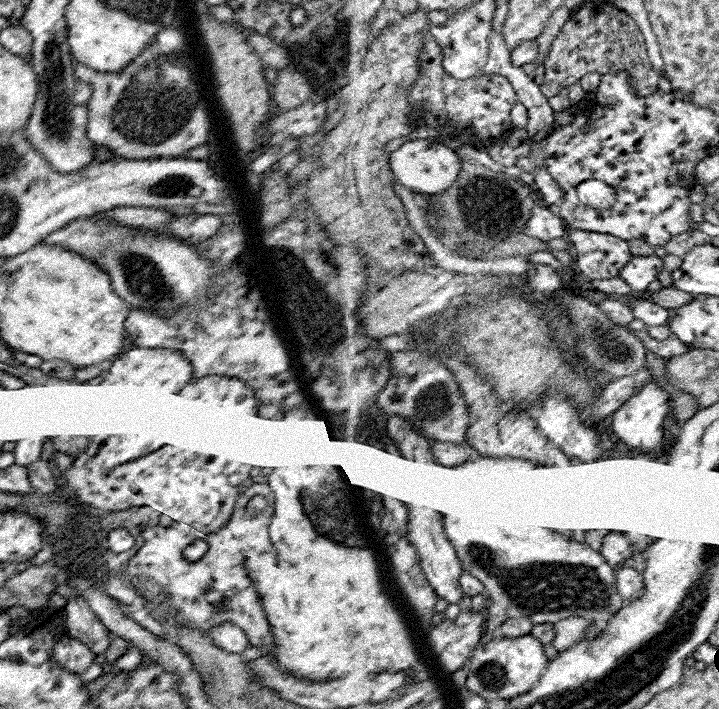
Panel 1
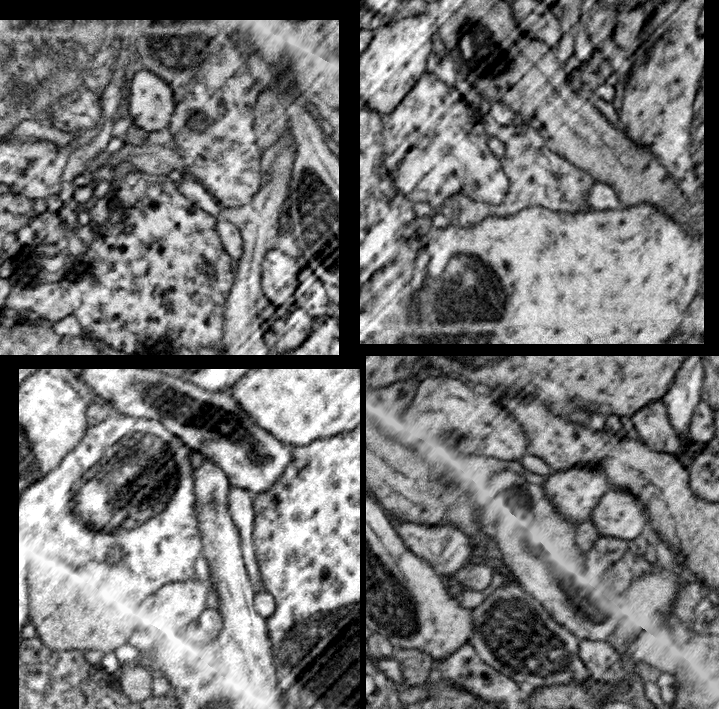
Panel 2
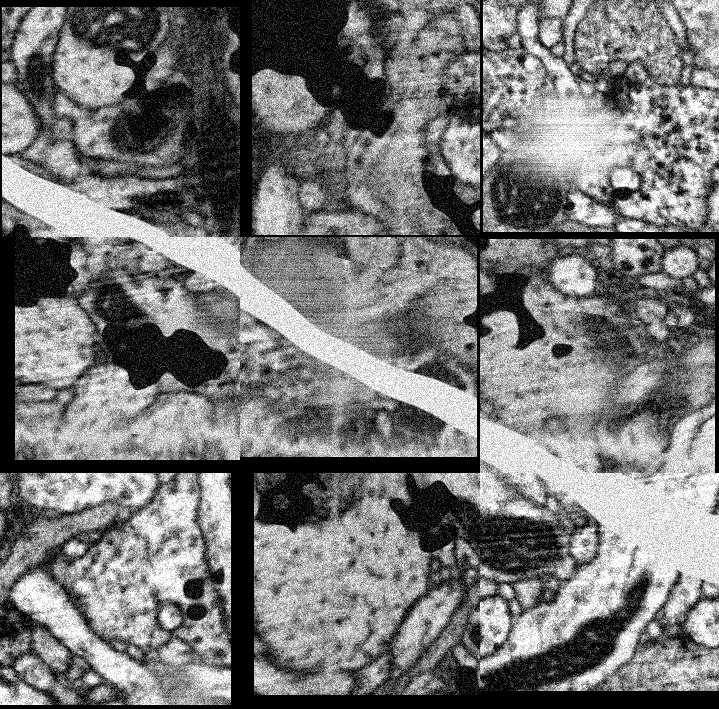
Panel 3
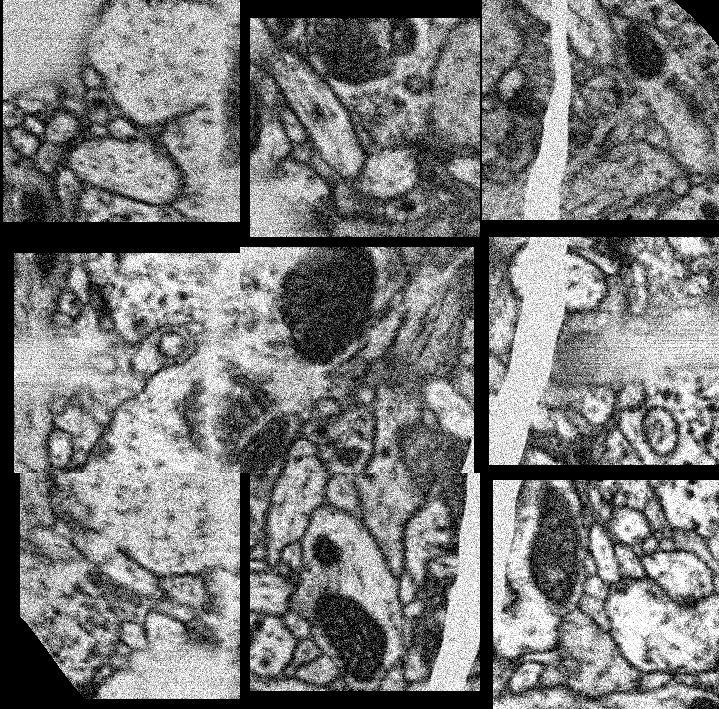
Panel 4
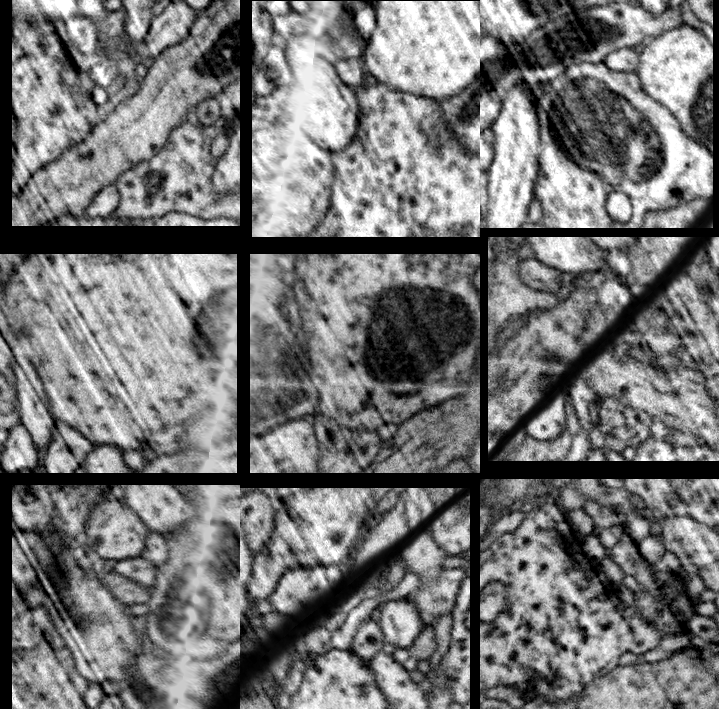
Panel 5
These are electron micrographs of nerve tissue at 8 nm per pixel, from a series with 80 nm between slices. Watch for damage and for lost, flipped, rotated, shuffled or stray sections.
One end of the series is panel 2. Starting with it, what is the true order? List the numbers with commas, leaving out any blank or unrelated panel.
2, 5, 4, 1, 3

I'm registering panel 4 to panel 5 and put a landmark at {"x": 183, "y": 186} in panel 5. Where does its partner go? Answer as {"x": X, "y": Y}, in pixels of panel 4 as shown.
{"x": 107, "y": 381}

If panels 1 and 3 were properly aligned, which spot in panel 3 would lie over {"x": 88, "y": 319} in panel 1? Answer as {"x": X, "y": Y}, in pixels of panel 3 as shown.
{"x": 56, "y": 333}

